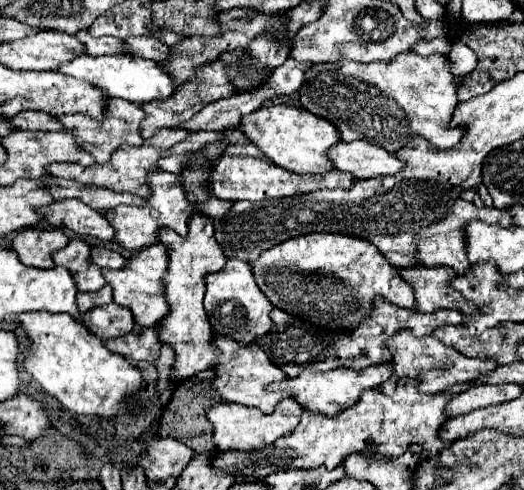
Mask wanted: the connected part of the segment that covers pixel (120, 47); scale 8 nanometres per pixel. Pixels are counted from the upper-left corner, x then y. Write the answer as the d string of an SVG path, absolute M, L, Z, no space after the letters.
M86 31L76 33L76 37L86 45L88 55L106 55L106 53L118 55L118 53L128 53L128 51L124 51L124 41L114 39L114 37L100 37L100 39L96 39L96 37L88 37Z

